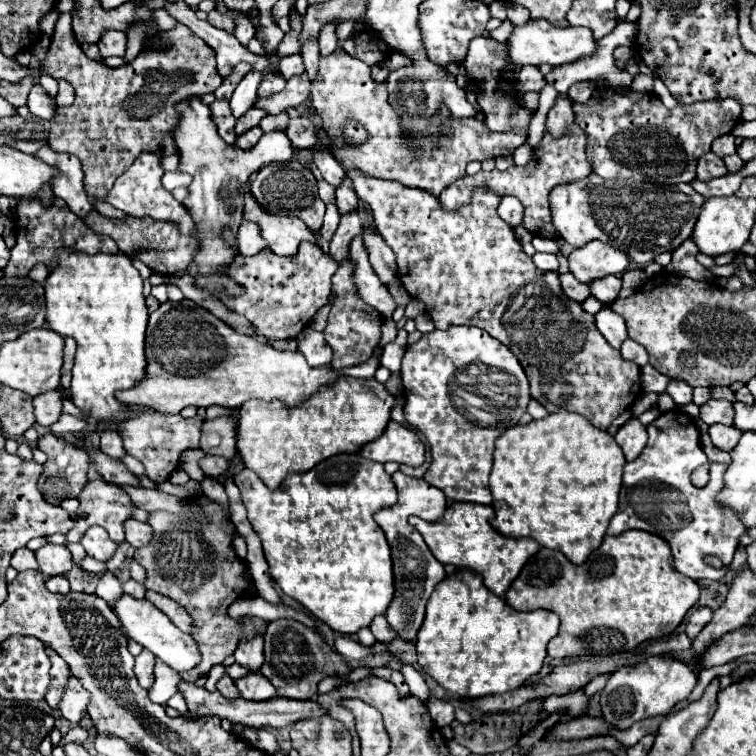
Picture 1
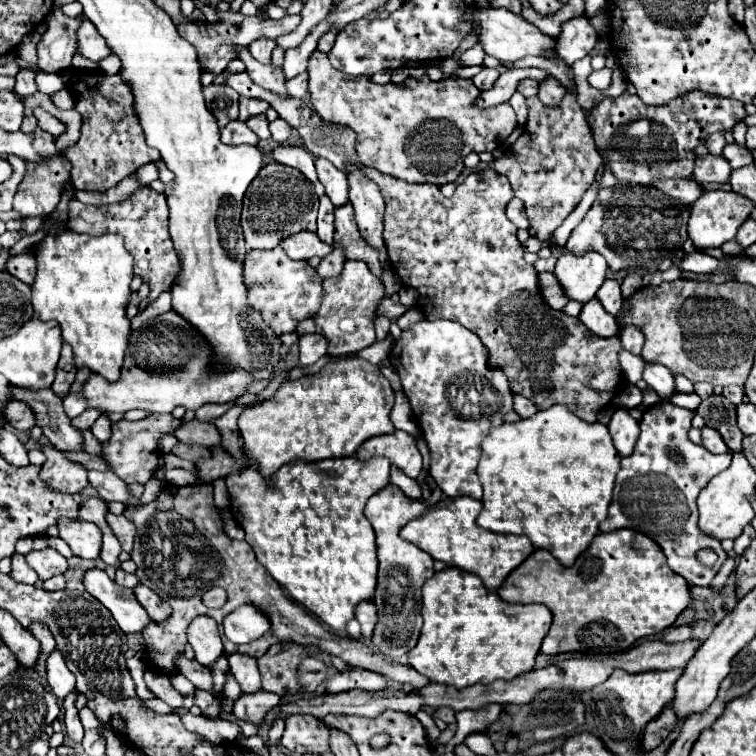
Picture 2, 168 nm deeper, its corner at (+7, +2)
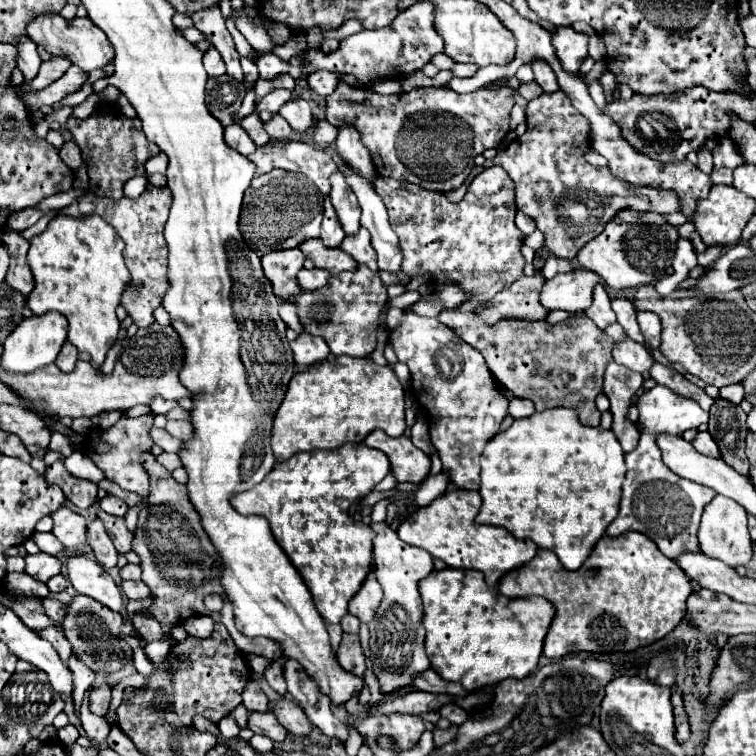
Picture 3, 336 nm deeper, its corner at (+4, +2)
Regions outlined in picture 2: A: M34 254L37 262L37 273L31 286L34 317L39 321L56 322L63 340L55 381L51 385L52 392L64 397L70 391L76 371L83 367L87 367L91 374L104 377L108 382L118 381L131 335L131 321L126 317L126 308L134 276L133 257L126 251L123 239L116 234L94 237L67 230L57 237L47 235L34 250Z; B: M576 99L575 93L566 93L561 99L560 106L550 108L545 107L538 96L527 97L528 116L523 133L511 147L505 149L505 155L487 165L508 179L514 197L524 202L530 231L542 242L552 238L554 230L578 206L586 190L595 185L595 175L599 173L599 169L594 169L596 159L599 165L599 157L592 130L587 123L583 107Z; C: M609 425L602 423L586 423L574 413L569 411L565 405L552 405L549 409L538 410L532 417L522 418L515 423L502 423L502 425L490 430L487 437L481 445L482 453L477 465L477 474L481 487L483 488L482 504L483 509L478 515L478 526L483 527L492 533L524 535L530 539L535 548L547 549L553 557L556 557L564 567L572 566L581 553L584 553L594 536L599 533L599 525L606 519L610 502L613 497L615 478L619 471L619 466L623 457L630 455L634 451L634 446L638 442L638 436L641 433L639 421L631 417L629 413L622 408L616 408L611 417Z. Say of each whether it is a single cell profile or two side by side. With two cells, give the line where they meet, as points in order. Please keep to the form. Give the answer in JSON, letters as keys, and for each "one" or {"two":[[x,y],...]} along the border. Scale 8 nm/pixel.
{"A":{"two":[[63,342],[65,341],[71,346],[73,362],[77,369]]},"B":"one","C":{"two":[[607,425],[613,447],[623,456]]}}

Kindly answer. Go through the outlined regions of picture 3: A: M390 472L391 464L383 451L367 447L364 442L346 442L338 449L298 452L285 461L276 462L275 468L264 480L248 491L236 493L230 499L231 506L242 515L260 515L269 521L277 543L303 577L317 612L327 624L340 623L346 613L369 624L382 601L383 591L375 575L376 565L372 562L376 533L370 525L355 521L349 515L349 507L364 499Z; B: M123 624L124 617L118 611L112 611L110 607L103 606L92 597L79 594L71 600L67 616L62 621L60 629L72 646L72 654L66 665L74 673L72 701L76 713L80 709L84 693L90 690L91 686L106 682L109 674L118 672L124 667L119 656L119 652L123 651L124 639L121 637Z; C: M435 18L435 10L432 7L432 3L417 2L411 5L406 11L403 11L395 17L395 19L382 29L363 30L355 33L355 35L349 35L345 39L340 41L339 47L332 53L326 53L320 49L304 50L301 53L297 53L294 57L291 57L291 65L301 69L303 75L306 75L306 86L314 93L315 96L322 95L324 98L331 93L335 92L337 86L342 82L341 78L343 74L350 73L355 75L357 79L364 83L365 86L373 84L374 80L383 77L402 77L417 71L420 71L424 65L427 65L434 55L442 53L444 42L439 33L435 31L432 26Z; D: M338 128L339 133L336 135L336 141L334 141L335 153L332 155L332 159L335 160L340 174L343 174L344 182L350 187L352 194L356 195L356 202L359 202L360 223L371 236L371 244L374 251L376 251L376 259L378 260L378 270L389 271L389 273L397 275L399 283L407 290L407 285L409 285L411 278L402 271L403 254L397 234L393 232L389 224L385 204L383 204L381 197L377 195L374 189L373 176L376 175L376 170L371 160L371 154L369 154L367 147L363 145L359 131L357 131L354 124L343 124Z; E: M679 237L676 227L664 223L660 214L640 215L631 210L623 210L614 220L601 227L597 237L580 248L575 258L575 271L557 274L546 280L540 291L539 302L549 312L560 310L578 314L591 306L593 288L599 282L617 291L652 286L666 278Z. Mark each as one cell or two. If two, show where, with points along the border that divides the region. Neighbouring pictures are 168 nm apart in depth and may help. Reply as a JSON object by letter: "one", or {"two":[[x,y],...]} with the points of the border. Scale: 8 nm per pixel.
{"A":{"two":[[373,563],[362,585],[348,601],[348,612]]},"B":{"two":[[72,652],[94,672],[95,682]]},"C":{"two":[[342,74],[340,72],[319,69],[307,76]]},"D":{"two":[[335,152],[354,169],[373,184]]},"E":{"two":[[577,267],[591,270],[601,281]]}}

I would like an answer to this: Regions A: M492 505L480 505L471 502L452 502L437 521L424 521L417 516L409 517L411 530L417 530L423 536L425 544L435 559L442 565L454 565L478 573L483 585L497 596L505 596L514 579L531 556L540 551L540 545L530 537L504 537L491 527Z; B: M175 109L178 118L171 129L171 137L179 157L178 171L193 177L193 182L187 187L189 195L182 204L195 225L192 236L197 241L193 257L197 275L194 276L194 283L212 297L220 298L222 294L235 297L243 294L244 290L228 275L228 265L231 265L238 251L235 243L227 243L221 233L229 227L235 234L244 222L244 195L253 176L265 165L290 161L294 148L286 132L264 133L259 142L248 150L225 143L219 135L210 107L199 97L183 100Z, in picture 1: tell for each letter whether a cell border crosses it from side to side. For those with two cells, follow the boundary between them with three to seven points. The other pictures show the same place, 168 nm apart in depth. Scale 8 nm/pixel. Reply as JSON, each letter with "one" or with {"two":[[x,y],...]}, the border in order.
{"A":"one","B":"one"}

